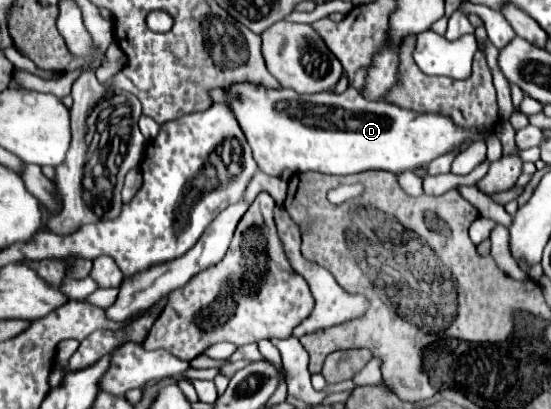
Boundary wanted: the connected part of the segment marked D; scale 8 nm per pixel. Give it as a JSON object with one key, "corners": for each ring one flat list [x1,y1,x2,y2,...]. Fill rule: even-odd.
{"corners":[[236,84,232,94,234,100,230,102,230,108,246,134,258,168,268,176,278,176,284,168,290,168,292,172,314,170,322,174,356,174,364,170,388,170,394,174,412,172,428,166,442,154,450,154,466,140,486,140,492,134,488,128,462,128,444,114,418,114,390,102,368,102,354,86,348,86,346,92,338,96,332,92,298,94,290,88,270,90,256,84]]}

